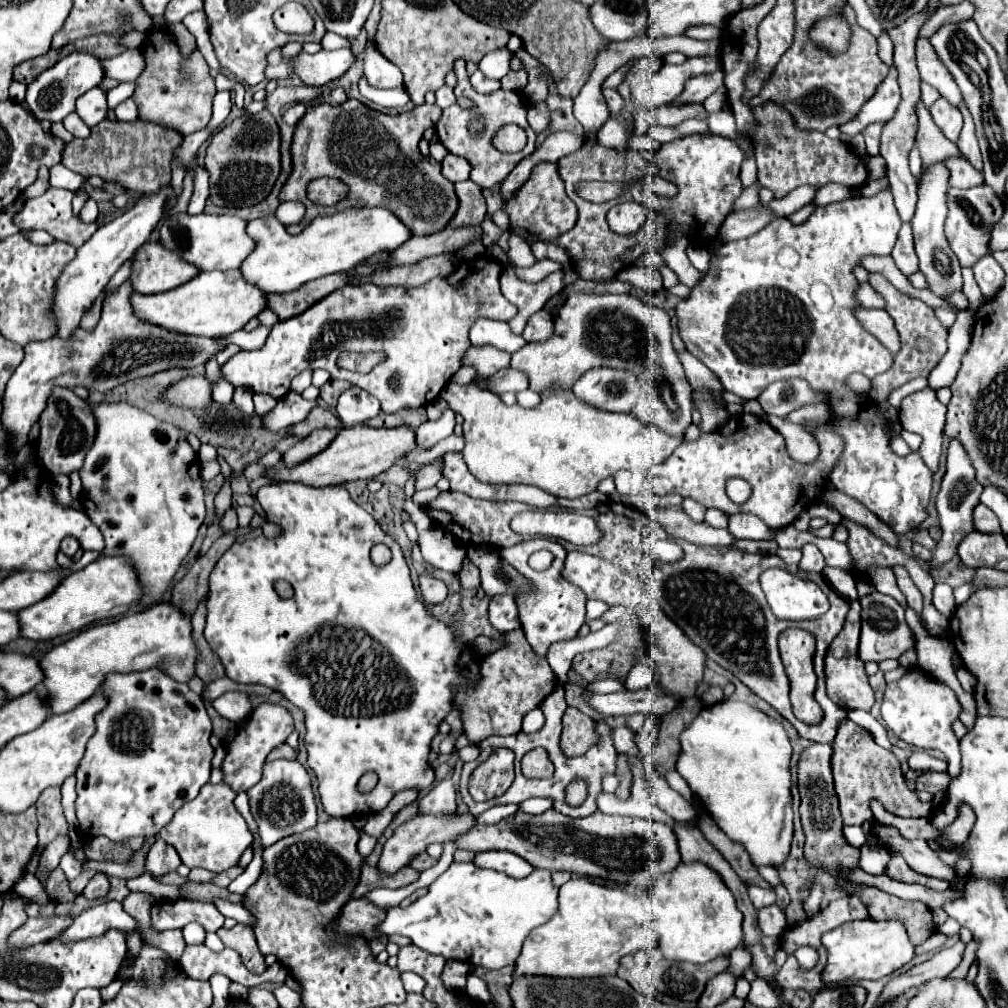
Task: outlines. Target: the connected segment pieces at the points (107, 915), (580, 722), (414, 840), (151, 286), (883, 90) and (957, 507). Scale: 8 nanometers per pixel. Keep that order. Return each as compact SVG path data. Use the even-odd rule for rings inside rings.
M108 901L102 905L96 905L84 913L80 913L74 923L62 933L58 939L60 941L76 941L76 939L88 939L88 937L98 937L104 935L108 929L118 929L124 935L132 929L138 931L138 923L134 917L130 917L124 909L122 903L118 901Z
M568 707L564 713L564 729L562 729L562 739L560 747L564 749L567 757L576 757L586 753L592 745L598 743L598 733L596 733L596 721L590 719L588 715L580 713L574 707Z
M448 813L448 815L416 815L410 821L402 823L394 835L384 843L384 851L382 857L378 861L378 869L386 871L386 873L396 873L398 869L402 869L404 865L410 863L410 859L418 853L422 853L430 843L446 843L450 839L456 839L458 835L470 831L476 825L476 817L474 815L460 815L460 813Z
M146 243L134 253L132 285L138 293L164 293L194 279L200 269L160 243Z
M892 67L886 79L878 85L878 91L874 93L874 97L866 103L866 107L862 107L862 115L842 125L840 131L854 137L862 133L870 123L888 123L894 117L898 103L900 103L900 87L896 81L896 71Z
M952 439L950 447L948 447L948 463L946 463L948 471L944 475L944 481L942 481L942 489L936 497L936 509L938 509L938 515L940 515L940 523L942 523L942 539L938 541L936 545L936 551L932 555L932 559L928 561L928 567L940 567L948 561L952 561L952 557L956 555L956 547L958 543L962 541L962 535L968 535L970 531L974 531L972 527L972 509L978 505L980 501L980 493L982 493L982 485L974 479L974 469L970 467L970 459L966 459L966 451L962 447L960 441Z

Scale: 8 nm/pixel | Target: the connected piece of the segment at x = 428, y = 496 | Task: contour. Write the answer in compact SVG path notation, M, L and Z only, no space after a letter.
M432 487L432 489L426 489L426 491L416 491L414 493L414 503L416 505L426 505L426 503L430 503L432 499L436 499L440 495L440 489L436 489L436 487Z

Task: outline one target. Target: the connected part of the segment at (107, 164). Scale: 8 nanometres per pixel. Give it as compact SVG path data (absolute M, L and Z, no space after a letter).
M102 121L92 127L88 139L72 139L62 157L62 165L80 173L82 177L98 175L108 183L118 183L128 191L156 191L170 183L173 150L183 136L172 129L164 128L152 121Z

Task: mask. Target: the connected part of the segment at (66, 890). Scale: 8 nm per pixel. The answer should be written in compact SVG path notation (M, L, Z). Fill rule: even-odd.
M56 869L54 875L50 875L50 877L46 879L44 889L46 889L46 893L48 893L50 897L60 899L60 903L64 903L64 901L74 901L74 897L76 897L76 895L70 891L70 887L68 887L68 879L66 879L64 871L60 871L60 869Z

